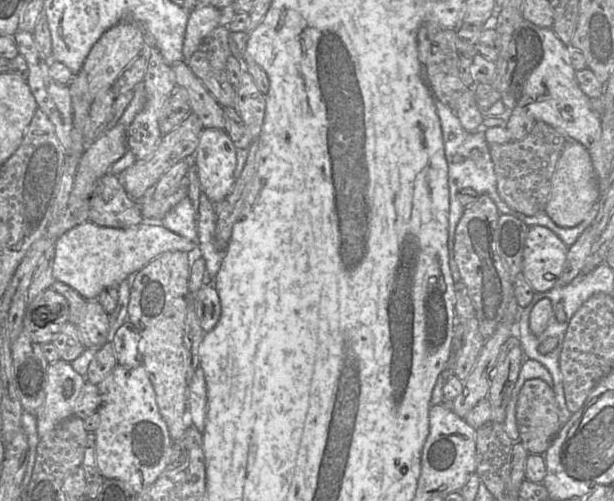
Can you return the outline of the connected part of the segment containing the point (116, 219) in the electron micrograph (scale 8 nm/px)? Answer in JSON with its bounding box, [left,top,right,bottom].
[89,172,142,228]

